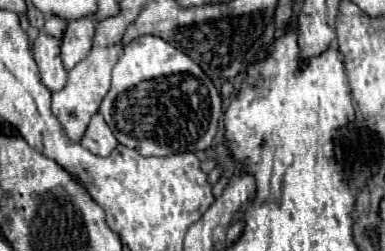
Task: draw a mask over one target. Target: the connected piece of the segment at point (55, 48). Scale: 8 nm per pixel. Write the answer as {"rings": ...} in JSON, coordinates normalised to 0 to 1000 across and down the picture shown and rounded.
{"rings":[[[104,127],[88,167],[83,207],[88,207],[88,239],[104,271],[104,311],[109,311],[114,343],[130,367],[161,359],[177,295],[171,295],[171,271],[161,263],[161,231],[156,231],[156,159]]]}

